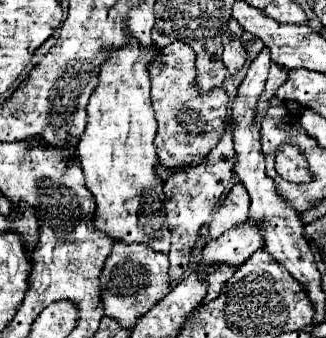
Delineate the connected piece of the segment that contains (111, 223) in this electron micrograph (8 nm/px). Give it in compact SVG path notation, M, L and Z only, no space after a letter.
M131 34L121 48L105 50L107 58L99 72L99 84L87 106L89 122L77 144L79 164L85 174L85 184L95 196L95 224L113 240L143 242L155 251L168 254L171 232L165 220L163 182L157 180L153 168L157 152L153 136L157 120L149 96L149 64L155 58L157 46L145 48Z

